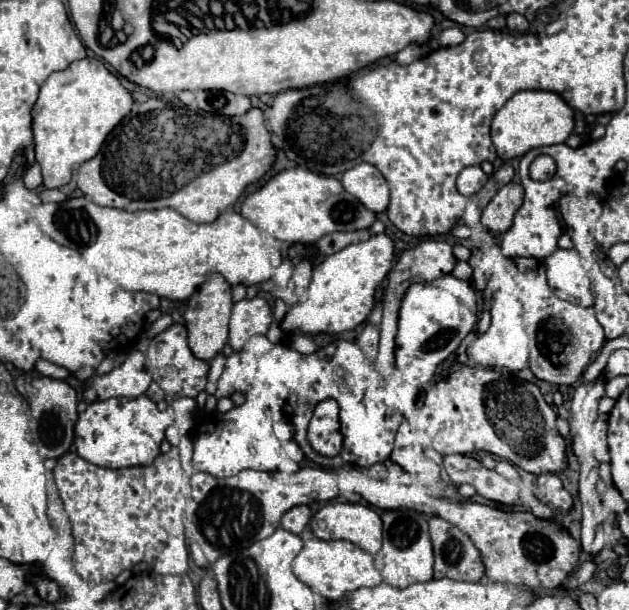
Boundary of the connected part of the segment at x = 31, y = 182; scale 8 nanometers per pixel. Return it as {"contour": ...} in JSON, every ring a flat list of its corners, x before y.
{"contour":[[34,163,34,165,26,171,24,183,26,183,28,189,38,189,38,187,42,185,42,173,40,173,40,165,38,165,38,163]]}

